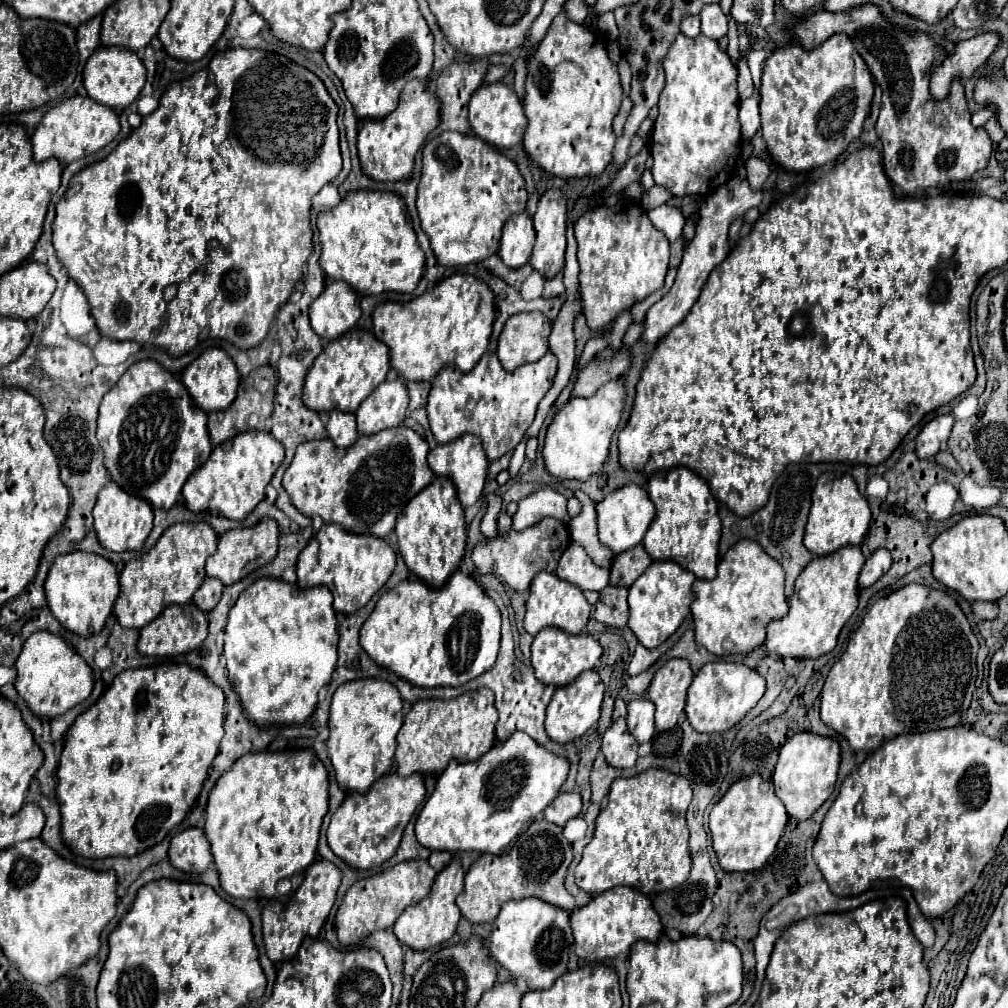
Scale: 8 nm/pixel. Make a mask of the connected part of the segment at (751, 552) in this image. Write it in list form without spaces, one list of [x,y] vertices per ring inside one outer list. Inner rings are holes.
[[[751,539],[739,541],[737,545],[733,545],[733,547],[725,553],[725,557],[719,561],[717,577],[715,577],[715,579],[711,579],[711,581],[707,581],[707,579],[695,579],[695,583],[693,583],[693,597],[695,597],[695,601],[693,601],[693,605],[691,605],[691,613],[693,613],[693,619],[695,619],[695,639],[697,639],[699,645],[703,645],[707,651],[711,651],[711,653],[715,653],[715,655],[745,655],[745,653],[751,653],[755,647],[763,645],[765,635],[767,635],[767,625],[769,625],[773,619],[785,617],[785,615],[787,615],[787,609],[789,609],[789,607],[787,607],[787,599],[785,599],[785,595],[783,595],[783,569],[781,569],[781,565],[777,565],[777,561],[773,561],[773,557],[769,557],[769,555],[761,549],[761,545],[757,545],[757,543],[751,541]]]

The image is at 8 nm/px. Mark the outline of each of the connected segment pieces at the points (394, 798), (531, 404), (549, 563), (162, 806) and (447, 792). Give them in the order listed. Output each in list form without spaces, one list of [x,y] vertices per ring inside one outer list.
[[[413,773],[409,777],[385,775],[377,779],[367,793],[349,793],[331,817],[327,829],[329,847],[339,859],[355,869],[373,869],[383,865],[397,851],[405,825],[423,803],[425,793],[421,773]]]
[[[547,351],[539,361],[515,371],[505,371],[493,353],[485,353],[469,373],[463,373],[457,367],[443,367],[433,379],[425,405],[437,443],[449,443],[465,433],[475,433],[483,441],[489,461],[513,451],[531,427],[537,405],[551,389],[555,373],[557,357],[551,351]]]
[[[545,517],[543,521],[539,521],[537,525],[531,525],[527,529],[509,529],[509,537],[501,539],[501,537],[493,537],[493,539],[485,539],[479,545],[475,545],[473,549],[473,563],[477,567],[479,573],[487,575],[499,575],[509,587],[513,587],[517,593],[525,593],[531,585],[531,579],[539,573],[539,571],[549,571],[553,573],[557,569],[557,561],[561,557],[561,553],[571,545],[571,533],[569,533],[569,525],[563,521],[557,521],[553,517]]]
[[[161,663],[157,667],[141,667],[141,669],[125,669],[119,673],[113,681],[113,685],[93,703],[85,713],[81,713],[73,725],[67,731],[67,745],[61,751],[59,757],[59,767],[57,767],[57,803],[61,809],[61,837],[65,845],[69,845],[71,851],[75,851],[81,857],[89,859],[105,859],[105,857],[133,857],[143,853],[145,849],[157,845],[163,841],[163,837],[179,825],[193,803],[197,801],[197,795],[201,793],[203,781],[209,773],[211,761],[215,759],[219,751],[219,743],[223,739],[223,705],[225,705],[225,695],[221,687],[217,687],[209,677],[205,677],[201,671],[191,669],[185,663]]]
[[[517,731],[505,743],[495,743],[473,763],[451,761],[439,777],[433,795],[419,811],[415,837],[431,851],[479,851],[503,855],[515,839],[543,813],[567,779],[569,761],[549,753],[529,735]]]

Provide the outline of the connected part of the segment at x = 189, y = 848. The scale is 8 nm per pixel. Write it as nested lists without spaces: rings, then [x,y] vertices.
[[[189,827],[173,835],[169,845],[169,861],[179,871],[203,873],[213,861],[209,851],[209,841],[205,839],[203,829]]]

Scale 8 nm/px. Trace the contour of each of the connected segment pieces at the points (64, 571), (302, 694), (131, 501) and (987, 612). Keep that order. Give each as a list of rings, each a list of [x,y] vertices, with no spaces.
[[[73,551],[67,555],[59,555],[49,569],[49,577],[45,581],[45,597],[47,605],[57,617],[57,621],[71,633],[79,637],[97,635],[107,617],[113,611],[113,603],[119,597],[121,585],[115,571],[115,565],[97,553]]]
[[[261,577],[245,589],[233,605],[225,629],[223,657],[227,659],[229,681],[241,699],[243,713],[253,721],[253,725],[269,727],[275,723],[305,723],[313,715],[317,693],[331,681],[337,663],[339,633],[331,603],[333,595],[325,587],[301,589],[295,583]]]
[[[113,481],[101,489],[93,509],[93,517],[97,539],[109,551],[137,551],[143,547],[145,539],[153,529],[153,507],[147,501],[125,493]]]
[[[977,601],[971,605],[973,613],[979,619],[995,619],[997,617],[997,605],[995,603],[985,603],[985,601]]]

